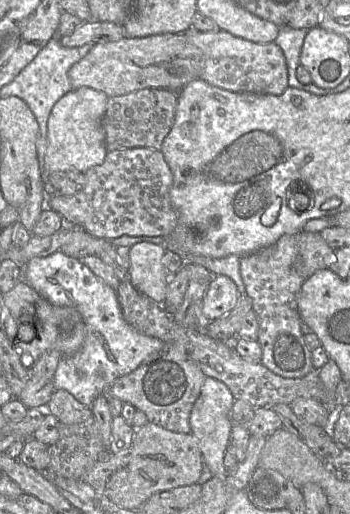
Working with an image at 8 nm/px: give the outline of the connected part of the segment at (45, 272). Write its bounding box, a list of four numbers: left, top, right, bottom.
[23,250,164,407]

